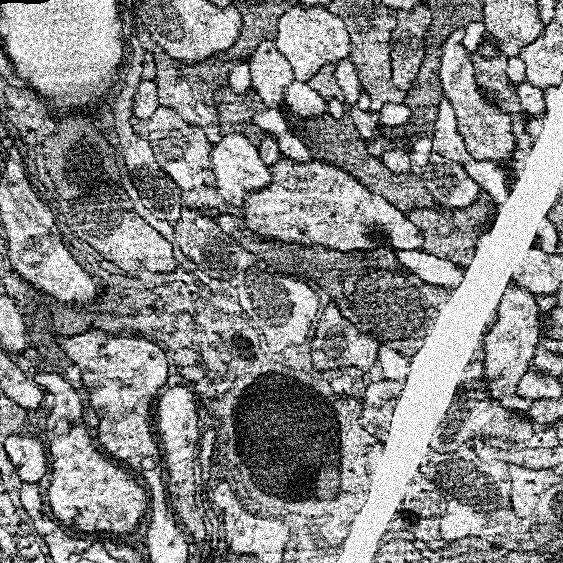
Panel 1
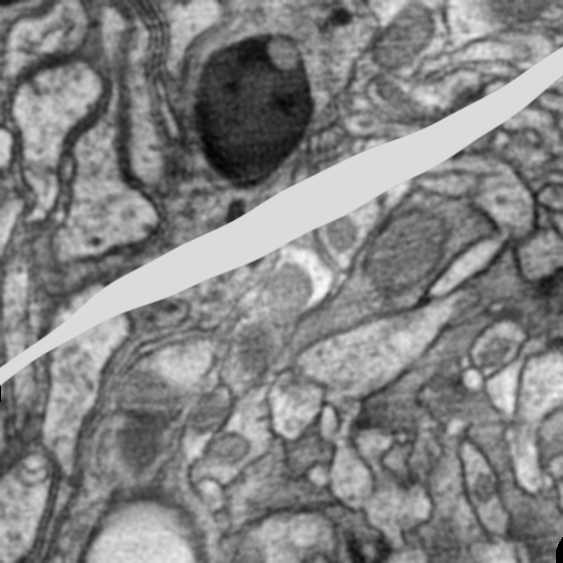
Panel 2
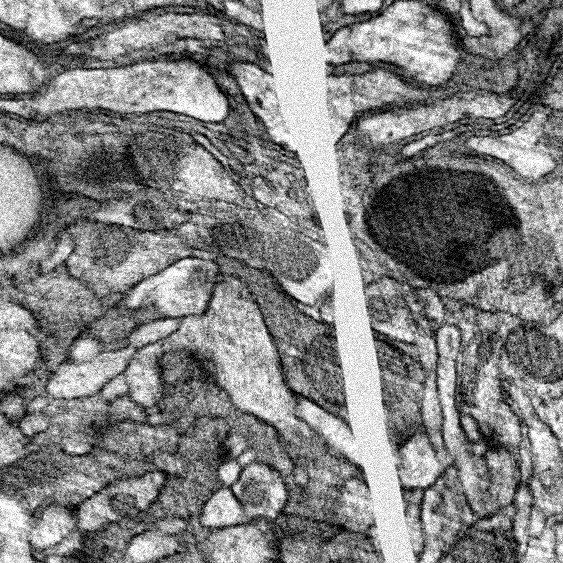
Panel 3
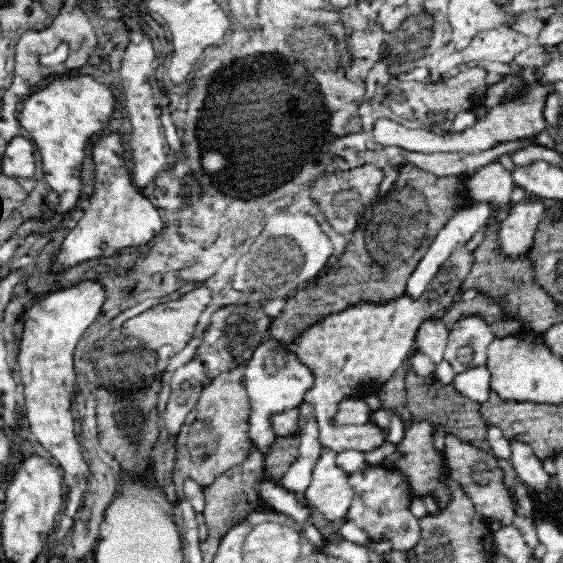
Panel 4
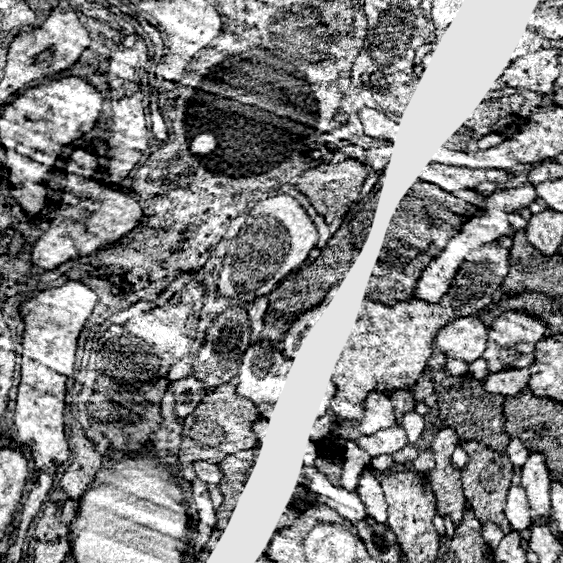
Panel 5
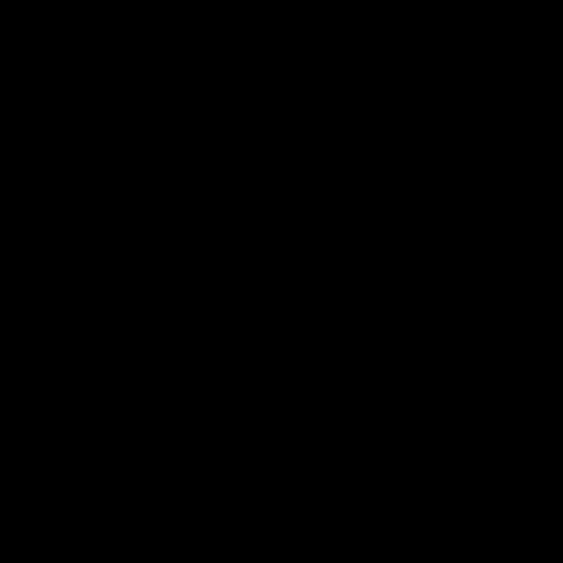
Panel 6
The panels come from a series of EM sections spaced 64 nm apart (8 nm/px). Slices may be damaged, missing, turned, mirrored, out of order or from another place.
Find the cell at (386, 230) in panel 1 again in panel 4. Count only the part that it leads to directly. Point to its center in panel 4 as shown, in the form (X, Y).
(351, 355)

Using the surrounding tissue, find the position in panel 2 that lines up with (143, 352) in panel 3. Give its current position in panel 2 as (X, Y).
(345, 433)

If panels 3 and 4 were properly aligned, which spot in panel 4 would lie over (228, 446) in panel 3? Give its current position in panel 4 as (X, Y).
(426, 373)

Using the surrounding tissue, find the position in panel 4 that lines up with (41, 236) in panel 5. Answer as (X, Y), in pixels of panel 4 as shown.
(73, 228)

